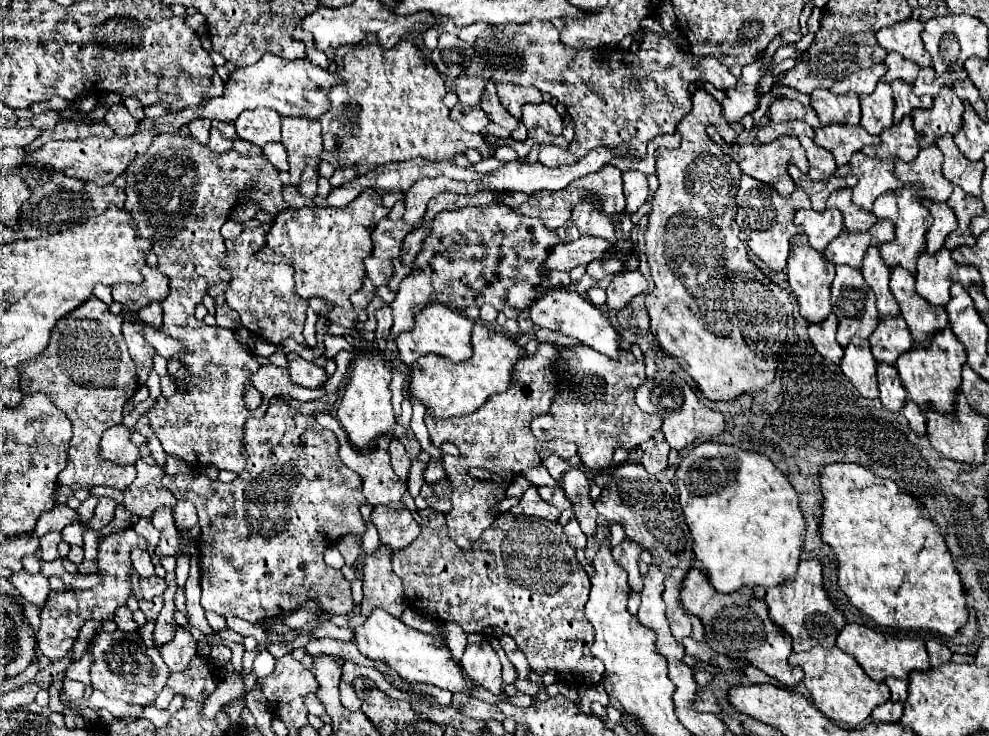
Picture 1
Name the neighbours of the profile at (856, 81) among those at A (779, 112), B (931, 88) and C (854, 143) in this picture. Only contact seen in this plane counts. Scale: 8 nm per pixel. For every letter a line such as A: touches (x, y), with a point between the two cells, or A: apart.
A: apart
B: apart
C: apart

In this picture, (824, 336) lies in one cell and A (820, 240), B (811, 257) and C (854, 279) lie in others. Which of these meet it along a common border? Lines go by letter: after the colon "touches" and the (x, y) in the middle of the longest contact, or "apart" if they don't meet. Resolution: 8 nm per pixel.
A: apart
B: touches (821, 321)
C: touches (836, 330)

